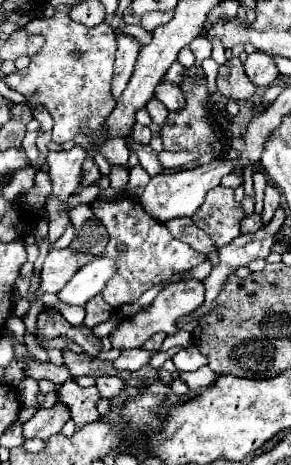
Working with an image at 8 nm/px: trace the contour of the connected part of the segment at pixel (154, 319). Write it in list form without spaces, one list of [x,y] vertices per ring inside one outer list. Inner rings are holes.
[[[189,279],[189,281],[179,281],[179,283],[171,283],[167,285],[149,307],[143,307],[137,315],[129,317],[129,319],[121,319],[117,323],[117,327],[111,331],[109,339],[111,339],[111,347],[115,349],[133,349],[133,347],[143,347],[143,343],[153,335],[153,333],[167,333],[167,335],[175,335],[177,333],[177,319],[183,315],[193,313],[205,299],[205,289],[201,281]]]

